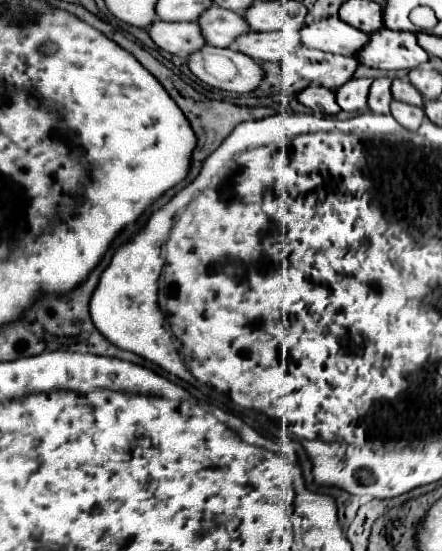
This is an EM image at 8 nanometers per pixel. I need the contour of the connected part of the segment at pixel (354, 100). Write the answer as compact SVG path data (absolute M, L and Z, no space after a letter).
M353 79L347 81L343 87L339 87L337 91L337 103L343 111L367 111L367 95L369 95L369 87L371 87L373 79Z

